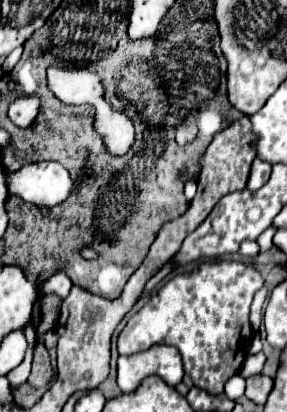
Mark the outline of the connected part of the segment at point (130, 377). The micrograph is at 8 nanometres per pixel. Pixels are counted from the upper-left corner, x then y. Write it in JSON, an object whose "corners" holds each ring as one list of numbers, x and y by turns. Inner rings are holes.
{"corners":[[152,345,134,355,120,355,118,359,118,385,124,393,134,391,138,381,148,375,162,377,168,385,178,385,184,377,182,357,178,349,168,345]]}

